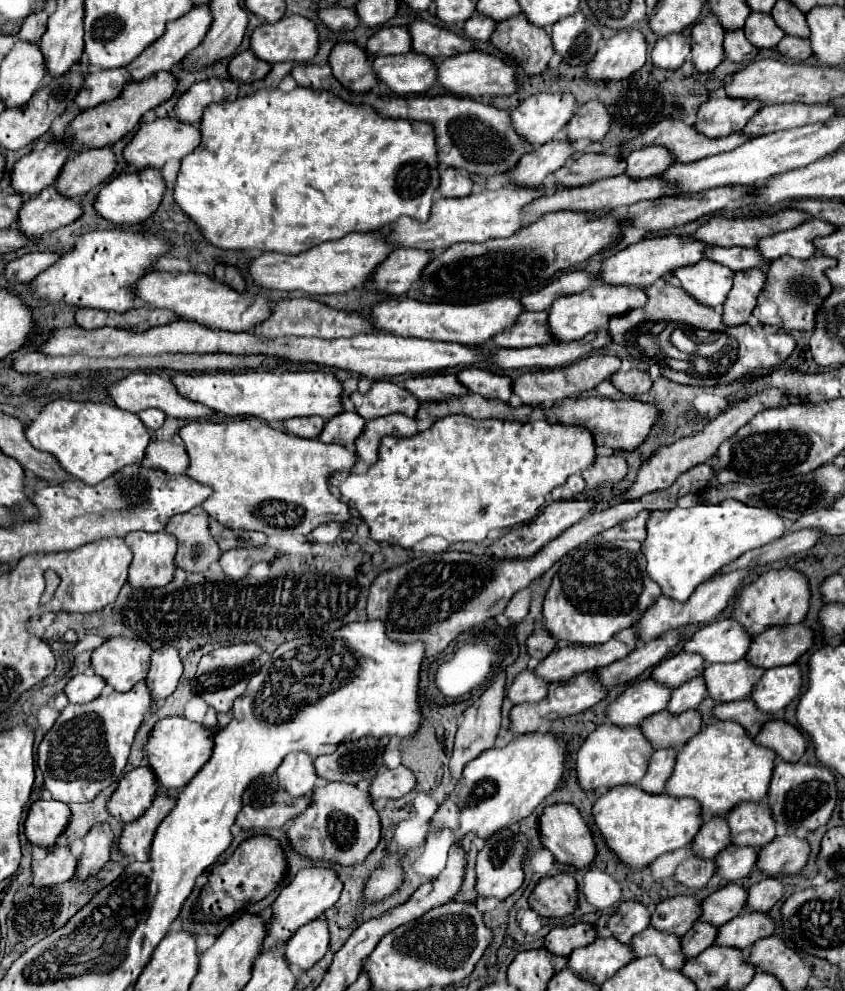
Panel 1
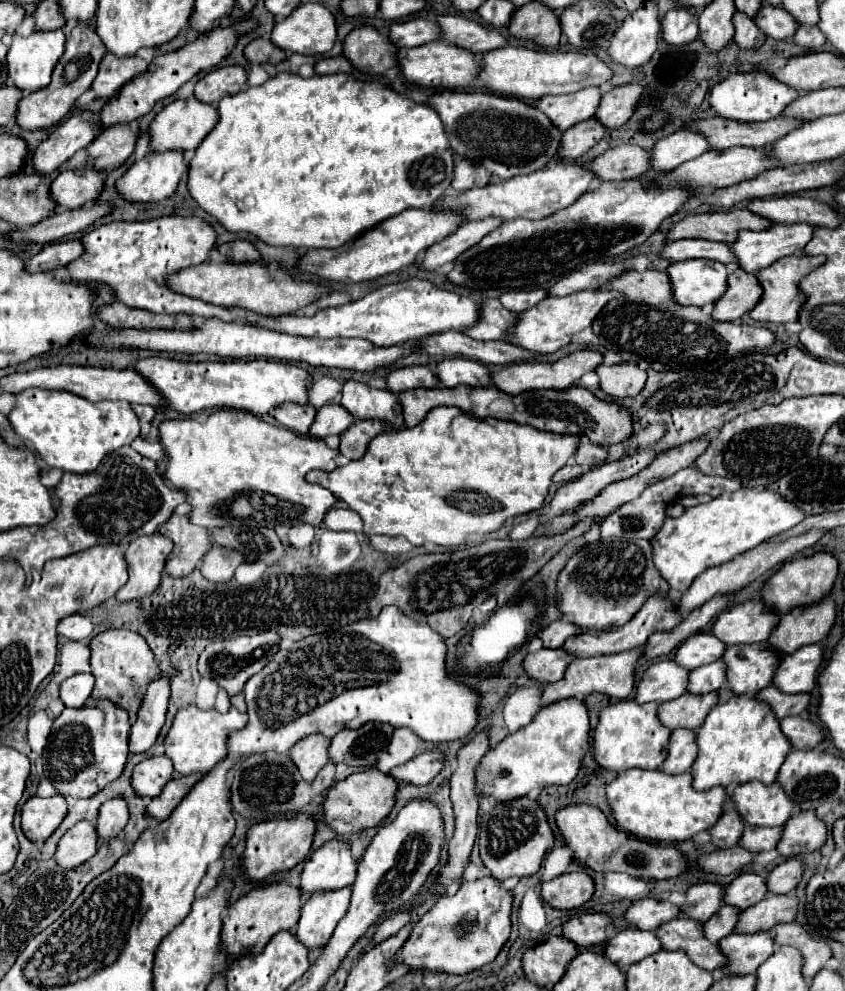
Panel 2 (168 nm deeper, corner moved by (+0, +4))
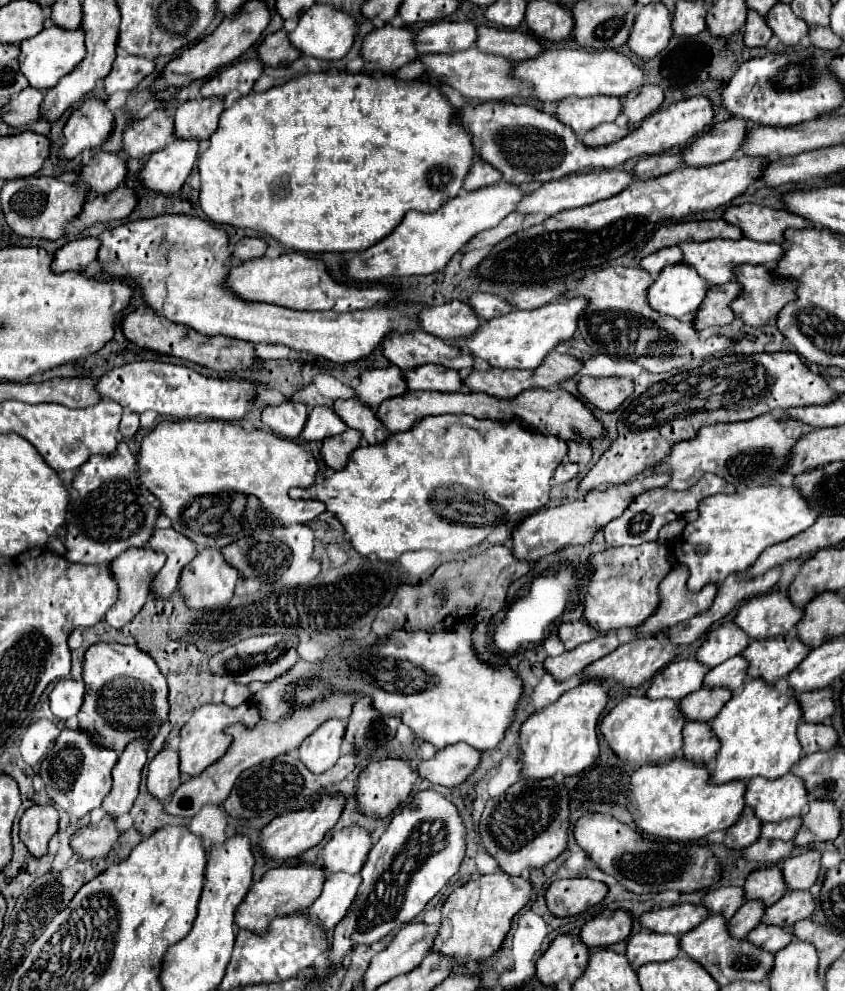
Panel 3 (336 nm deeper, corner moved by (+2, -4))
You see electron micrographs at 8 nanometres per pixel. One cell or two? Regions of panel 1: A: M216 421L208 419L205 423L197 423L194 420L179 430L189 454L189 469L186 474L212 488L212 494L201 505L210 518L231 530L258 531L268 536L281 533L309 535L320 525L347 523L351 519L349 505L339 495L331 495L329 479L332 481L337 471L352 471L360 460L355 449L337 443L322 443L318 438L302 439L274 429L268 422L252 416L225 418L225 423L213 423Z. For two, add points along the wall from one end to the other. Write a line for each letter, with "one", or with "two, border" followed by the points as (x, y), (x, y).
A: one

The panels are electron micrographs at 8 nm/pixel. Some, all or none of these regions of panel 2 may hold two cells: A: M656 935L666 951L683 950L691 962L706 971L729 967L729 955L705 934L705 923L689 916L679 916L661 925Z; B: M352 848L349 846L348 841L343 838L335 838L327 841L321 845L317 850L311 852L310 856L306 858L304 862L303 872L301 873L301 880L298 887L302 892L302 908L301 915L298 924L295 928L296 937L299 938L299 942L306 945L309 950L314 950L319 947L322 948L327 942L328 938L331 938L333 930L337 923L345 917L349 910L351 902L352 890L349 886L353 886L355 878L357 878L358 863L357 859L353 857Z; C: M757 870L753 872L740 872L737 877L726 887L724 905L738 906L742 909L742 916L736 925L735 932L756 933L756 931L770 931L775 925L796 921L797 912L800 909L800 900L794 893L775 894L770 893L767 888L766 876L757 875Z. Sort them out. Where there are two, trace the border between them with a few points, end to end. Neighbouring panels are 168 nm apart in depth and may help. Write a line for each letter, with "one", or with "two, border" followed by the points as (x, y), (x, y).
A: one
B: two, border (348, 886), (316, 891), (303, 902)
C: two, border (769, 893), (761, 900), (742, 910)

